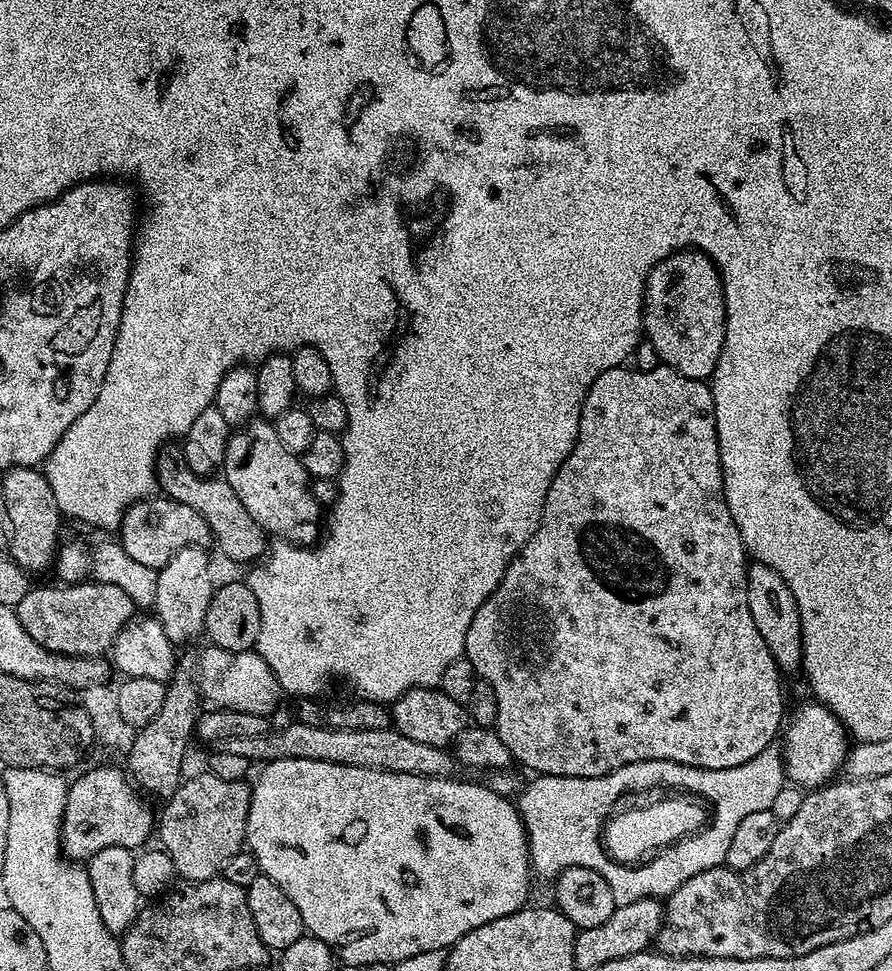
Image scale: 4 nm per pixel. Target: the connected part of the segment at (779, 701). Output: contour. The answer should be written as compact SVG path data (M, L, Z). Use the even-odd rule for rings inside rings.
M621 366L621 367L618 367L618 368L611 368L611 369L610 369L610 370L606 370L606 371L605 371L605 372L604 372L604 373L603 373L603 374L602 374L602 375L601 375L601 376L600 376L600 377L599 377L599 378L597 378L597 380L596 380L596 381L595 381L595 382L594 382L594 386L590 386L590 390L589 390L589 391L588 391L588 393L587 393L587 394L586 394L586 398L585 398L585 399L584 399L584 403L583 403L583 404L581 404L581 406L580 406L580 429L579 429L579 430L578 430L578 438L577 438L577 439L576 439L576 445L575 445L575 446L573 446L573 448L572 448L572 449L571 449L571 450L570 450L570 454L569 454L569 455L568 455L568 457L567 457L567 458L565 458L565 460L564 460L564 461L562 461L562 463L560 463L560 469L559 469L559 470L558 470L558 471L557 471L557 472L556 472L556 473L555 473L555 474L554 474L554 478L553 478L553 479L552 479L552 481L551 481L551 482L550 482L550 486L549 486L549 487L548 487L548 493L547 493L547 494L546 494L546 498L545 498L545 499L544 499L544 512L543 512L543 514L541 514L541 516L540 516L540 525L539 525L539 526L538 526L538 530L534 530L534 534L533 534L533 535L532 535L532 537L531 537L531 538L530 538L530 539L528 539L528 541L527 541L527 542L526 542L526 546L522 546L522 547L521 547L521 548L520 548L520 553L519 553L519 554L518 554L518 555L517 555L517 556L515 556L515 558L514 558L514 559L512 559L512 561L510 561L510 562L509 562L509 564L508 564L508 569L507 569L507 570L506 570L506 574L505 574L505 575L504 575L504 577L503 577L503 578L502 578L502 582L498 582L498 586L497 586L497 587L496 587L496 589L495 589L495 590L493 590L493 592L492 592L492 593L491 593L491 594L490 594L490 598L486 598L486 602L482 602L482 606L478 606L478 614L474 614L474 622L470 622L470 630L466 630L466 642L465 642L465 643L464 643L464 656L465 656L465 657L466 657L466 659L467 659L467 660L469 660L469 661L470 661L470 663L472 663L472 665L473 665L473 666L474 666L474 670L475 670L475 671L476 671L476 675L477 675L477 677L479 677L479 679L481 679L481 680L485 680L485 681L486 681L486 682L487 682L487 684L489 684L489 685L490 685L490 686L494 686L494 694L495 694L495 695L496 695L496 697L497 697L497 698L498 698L498 718L497 718L497 719L496 719L496 722L495 722L495 725L494 725L494 730L495 730L495 732L496 732L496 733L497 733L497 734L498 734L498 738L502 738L502 742L506 742L506 750L510 750L510 754L511 754L511 755L512 755L512 758L513 758L513 761L515 761L515 763L516 763L516 764L517 764L517 765L518 765L518 764L519 764L519 763L520 763L520 764L525 764L525 766L526 766L526 767L528 767L528 768L529 768L529 770L530 770L530 771L532 771L532 774L539 774L539 775L541 775L541 776L577 776L577 777L578 777L578 778L594 778L594 777L595 777L595 776L605 776L605 775L606 775L606 774L610 774L610 773L611 773L611 772L613 772L613 771L614 771L614 770L618 770L618 769L619 769L619 768L621 768L621 767L622 767L622 766L626 766L626 765L627 765L627 764L633 764L633 763L634 763L634 762L642 762L642 761L643 761L643 760L669 760L669 761L670 761L670 762L678 762L678 763L679 763L679 764L685 764L685 765L686 765L686 766L694 766L694 767L695 767L695 768L709 768L709 769L710 769L710 770L722 770L722 769L723 769L723 768L733 768L733 767L734 767L734 766L742 766L742 762L750 762L750 758L754 758L754 757L755 757L755 756L757 756L757 755L758 755L758 754L762 754L762 750L766 750L766 749L767 749L767 748L770 748L770 747L773 747L773 744L774 744L774 741L775 741L775 740L772 740L772 739L774 739L774 738L775 738L775 736L776 736L776 739L777 739L777 737L779 737L779 736L780 736L780 735L781 735L781 732L782 732L782 725L783 725L783 724L784 724L784 723L785 723L785 720L786 720L786 712L785 712L785 716L784 716L784 692L783 692L783 690L782 690L782 689L780 689L780 676L782 676L782 672L781 672L781 669L779 669L779 668L777 668L777 667L776 667L776 659L775 659L775 658L774 658L774 657L773 657L773 656L772 656L772 655L771 655L771 654L770 654L770 650L769 650L769 649L768 649L768 647L767 647L767 646L766 646L766 642L765 642L765 641L764 641L764 639L763 639L763 638L762 638L762 634L758 634L758 626L754 626L754 618L750 618L750 602L746 602L746 574L747 574L747 573L748 573L748 566L749 566L749 563L750 563L750 560L749 560L749 557L748 557L748 556L747 556L747 555L746 555L746 549L745 549L745 546L744 546L744 543L743 543L743 542L742 542L742 538L741 538L741 537L740 537L740 531L739 531L739 530L738 530L738 526L737 526L737 525L736 525L736 523L735 523L735 522L734 522L734 518L733 518L733 517L732 517L732 515L731 515L731 514L730 514L730 510L729 510L729 509L728 509L728 503L727 503L727 502L726 502L726 498L725 498L725 497L724 497L724 475L723 475L723 474L722 474L722 470L721 470L721 469L720 469L720 447L719 447L719 446L718 446L718 438L717 438L717 437L716 437L716 415L715 415L715 414L714 414L714 398L713 398L713 397L712 397L712 390L711 390L711 387L709 387L709 385L708 385L708 384L707 384L707 383L705 383L705 381L702 381L702 380L695 380L695 379L694 379L694 378L686 378L686 377L685 377L685 376L683 376L683 375L682 375L682 374L678 374L678 373L677 373L677 372L676 372L676 371L674 371L674 369L672 369L672 368L665 368L665 367L663 367L663 366L661 366L661 367L659 367L659 368L655 368L655 369L654 369L654 370L650 370L650 371L649 371L649 372L641 372L641 371L639 371L639 370L637 370L637 369L636 369L636 368L635 368L635 367L632 367L632 366Z

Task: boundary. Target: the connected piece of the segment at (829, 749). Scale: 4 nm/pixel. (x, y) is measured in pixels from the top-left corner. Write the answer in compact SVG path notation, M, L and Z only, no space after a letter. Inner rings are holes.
M819 702L804 704L796 713L791 713L786 727L782 732L782 759L784 762L784 774L789 781L801 784L804 790L815 790L831 781L835 772L839 773L843 769L844 761L848 759L850 751L850 737L840 719L837 718L829 708L824 707Z

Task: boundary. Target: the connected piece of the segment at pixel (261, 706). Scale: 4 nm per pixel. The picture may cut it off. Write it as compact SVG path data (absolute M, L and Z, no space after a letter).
M211 646L205 648L205 652L200 656L200 665L194 668L201 697L207 703L209 700L209 705L218 708L232 708L235 712L268 716L268 704L275 702L276 695L281 695L282 689L264 659L254 650L227 652Z

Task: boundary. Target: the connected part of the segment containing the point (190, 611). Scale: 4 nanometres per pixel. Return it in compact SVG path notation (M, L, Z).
M204 548L178 550L166 566L155 573L156 576L156 611L154 616L160 621L171 644L181 646L191 640L204 636L206 610L214 591L212 584L212 564L208 561Z

